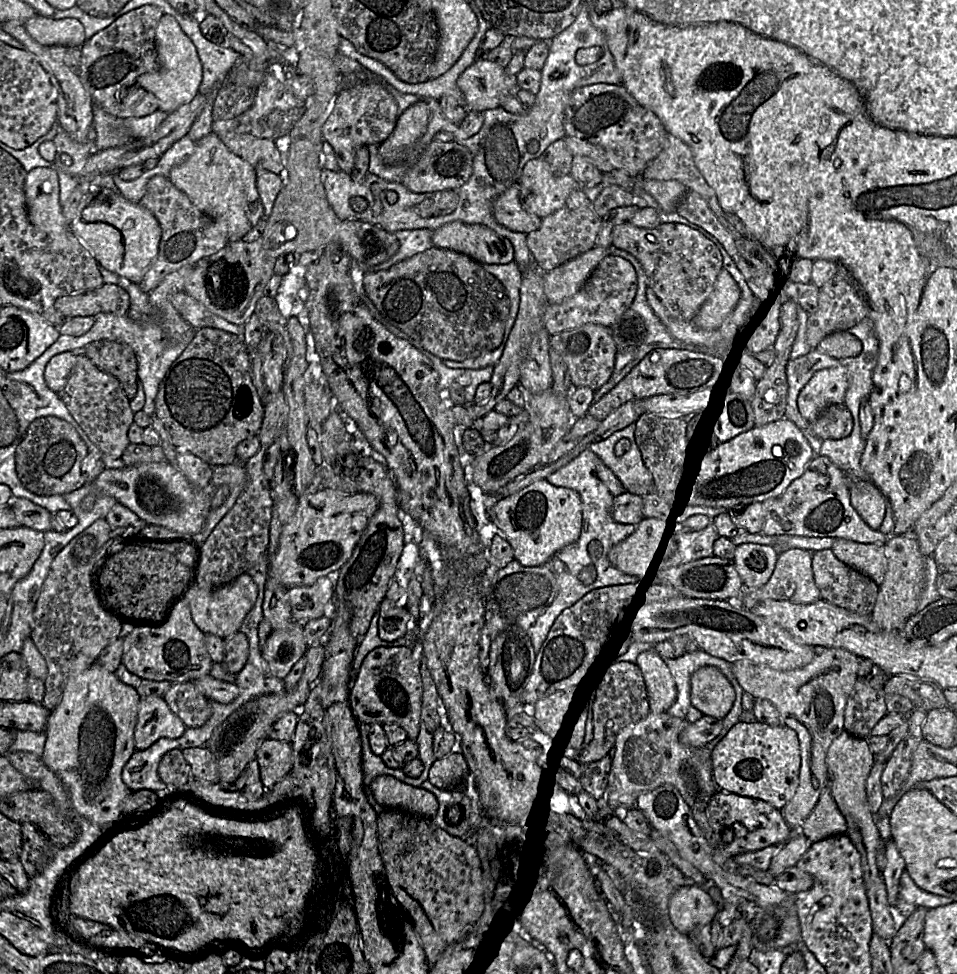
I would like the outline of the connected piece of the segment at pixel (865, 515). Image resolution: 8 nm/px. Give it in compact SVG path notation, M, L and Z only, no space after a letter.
M868 479L850 482L850 502L855 511L872 529L878 529L885 517L887 500Z

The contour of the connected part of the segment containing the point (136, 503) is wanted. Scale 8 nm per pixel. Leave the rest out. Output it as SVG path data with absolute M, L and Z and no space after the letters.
M167 460L122 468L105 468L93 481L93 493L81 501L81 508L89 511L95 500L111 496L134 512L149 525L158 525L181 534L197 534L211 510L214 487L210 482L204 489L196 489L187 478Z

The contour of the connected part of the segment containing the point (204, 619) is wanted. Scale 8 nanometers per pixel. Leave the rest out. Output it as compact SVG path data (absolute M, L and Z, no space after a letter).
M243 573L217 588L198 587L196 584L184 601L189 605L193 622L204 634L213 634L224 639L239 631L245 616L254 606L256 597L256 583L249 574Z

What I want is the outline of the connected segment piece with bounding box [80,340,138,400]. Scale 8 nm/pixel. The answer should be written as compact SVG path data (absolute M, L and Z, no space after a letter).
M98 340L88 344L80 353L99 369L114 376L129 400L134 398L138 384L138 361L134 350L128 344Z

